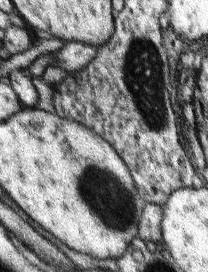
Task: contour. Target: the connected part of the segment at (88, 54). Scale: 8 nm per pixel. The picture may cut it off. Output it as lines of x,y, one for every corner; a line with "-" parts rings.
62,42
62,48
48,56
54,58
54,64
50,66
60,68
66,74
74,74
74,72
80,72
96,56
96,48
86,46
82,42

